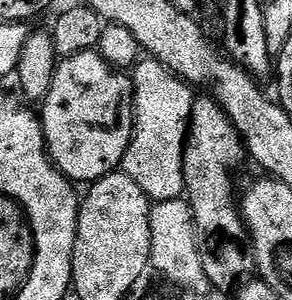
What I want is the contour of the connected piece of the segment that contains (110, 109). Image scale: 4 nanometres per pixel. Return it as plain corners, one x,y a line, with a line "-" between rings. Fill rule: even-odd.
98,50
60,59
41,107
47,153
72,184
90,185
122,164
135,124
135,81
126,70
105,61

